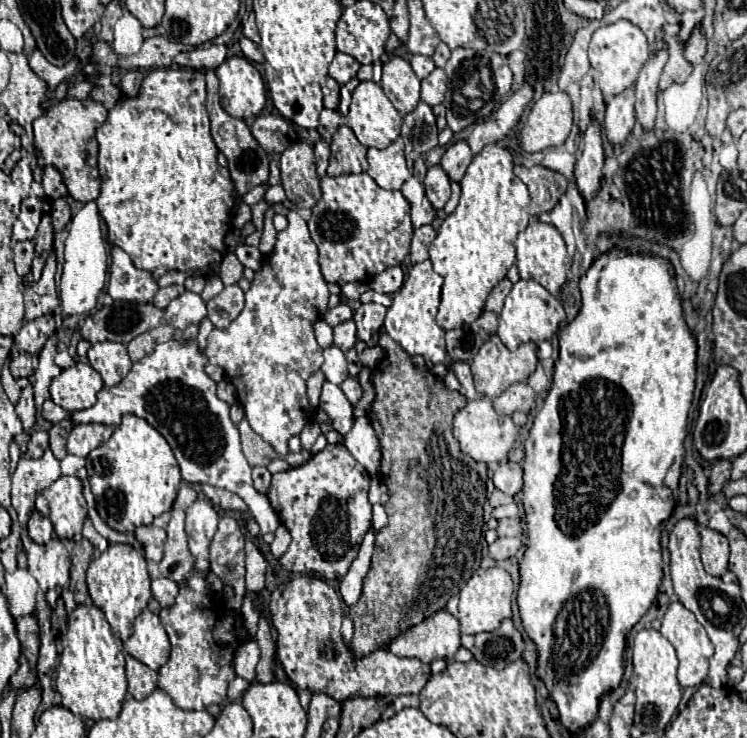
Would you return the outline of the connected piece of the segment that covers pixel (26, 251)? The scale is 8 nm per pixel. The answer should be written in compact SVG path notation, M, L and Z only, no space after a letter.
M14 242L12 252L14 252L14 264L16 264L18 276L22 276L22 278L28 276L30 262L34 256L34 242Z

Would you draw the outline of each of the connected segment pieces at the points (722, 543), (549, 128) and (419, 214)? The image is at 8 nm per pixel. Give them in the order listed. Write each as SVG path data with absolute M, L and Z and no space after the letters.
M702 528L700 536L702 536L700 554L704 570L712 576L722 576L728 570L728 552L730 552L728 538L710 528Z
M546 92L534 102L528 120L522 128L522 148L540 152L550 146L560 146L572 128L572 102L564 92Z
M424 198L422 204L412 206L412 224L414 224L414 228L424 226L424 224L432 224L434 216L436 216L436 210L432 208L428 198Z

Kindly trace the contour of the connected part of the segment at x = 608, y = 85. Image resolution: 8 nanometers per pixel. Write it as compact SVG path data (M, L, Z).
M618 20L614 24L598 28L592 34L588 54L590 54L590 64L600 72L598 84L602 88L602 94L606 100L610 100L612 96L616 96L618 92L624 92L628 86L636 82L642 64L650 56L650 44L644 32L636 24L632 24L630 20Z

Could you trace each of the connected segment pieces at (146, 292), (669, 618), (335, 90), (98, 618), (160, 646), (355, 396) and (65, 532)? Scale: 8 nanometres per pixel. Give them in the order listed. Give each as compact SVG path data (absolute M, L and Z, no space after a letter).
M112 246L110 254L112 254L112 264L110 264L108 294L114 300L152 302L154 294L158 292L158 284L152 278L152 272L136 268L130 256L118 246Z
M674 602L668 606L668 612L666 616L662 618L662 628L660 628L660 634L674 646L676 654L678 654L678 660L680 660L680 666L678 666L678 682L682 688L688 688L688 686L700 686L708 674L708 660L712 658L714 654L714 646L706 634L706 630L696 622L696 616L686 610L680 602Z
M328 78L326 86L324 86L324 102L328 104L326 108L338 108L338 100L340 100L340 84L332 78Z
M76 606L68 614L68 632L63 637L63 650L58 664L56 690L62 696L62 706L76 716L102 720L116 718L126 698L125 653L123 642L114 638L110 626L98 606Z
M144 610L140 618L134 622L134 632L124 644L126 652L146 664L152 670L158 670L164 666L170 658L170 642L168 634L156 614L150 610Z
M346 378L346 380L340 384L340 388L344 390L346 398L348 398L352 404L356 404L356 402L360 400L360 396L362 396L362 386L358 384L356 378Z
M60 476L48 490L42 492L48 500L50 520L58 538L72 540L82 530L86 520L86 500L82 496L82 482L76 476Z

